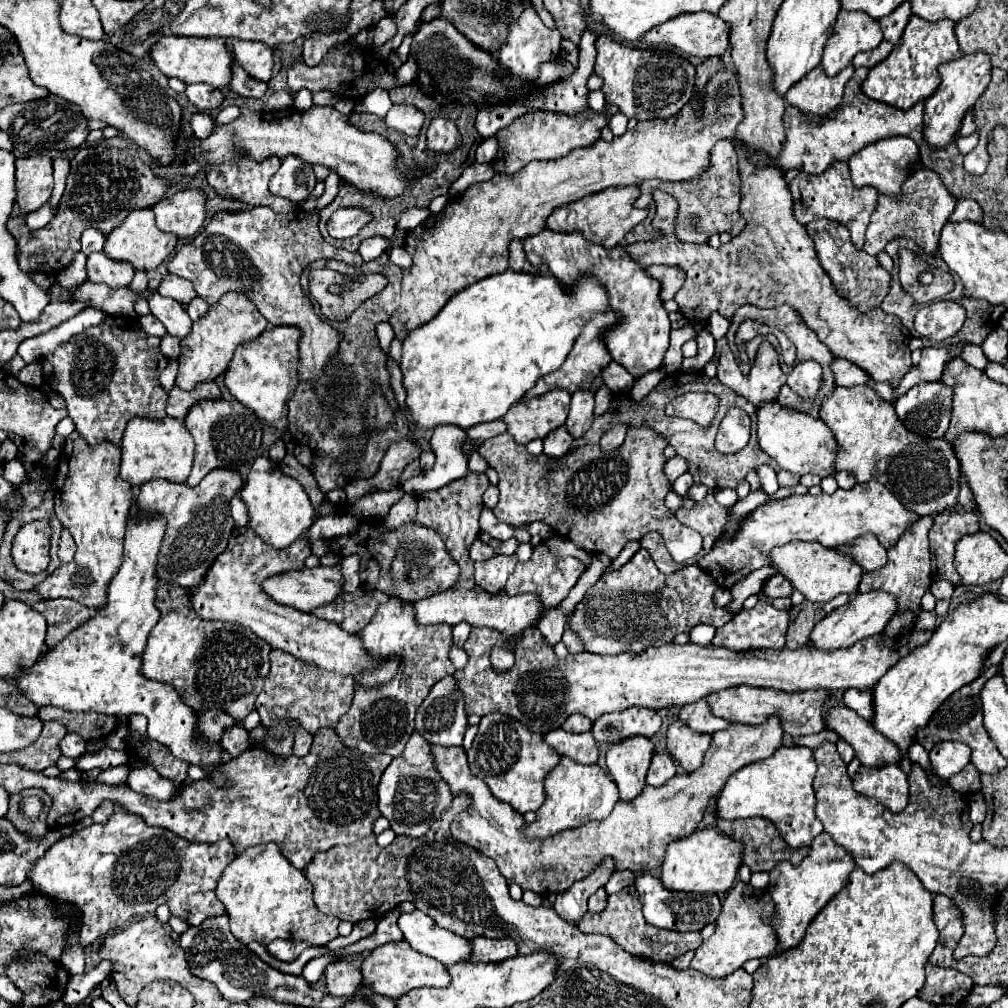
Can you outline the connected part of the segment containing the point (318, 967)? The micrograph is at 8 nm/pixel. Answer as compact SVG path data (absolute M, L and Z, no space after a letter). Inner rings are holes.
M319 956L319 958L315 958L315 960L309 960L309 962L305 964L305 968L303 968L303 978L309 980L309 984L315 984L315 982L323 976L325 964L329 964L329 962L333 962L333 960L335 960L335 958L331 958L331 956Z

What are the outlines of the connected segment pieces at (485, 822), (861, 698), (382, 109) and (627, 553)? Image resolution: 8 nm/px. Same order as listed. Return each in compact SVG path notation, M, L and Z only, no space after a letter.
M769 716L763 724L757 726L731 724L729 728L713 734L713 742L705 754L705 764L697 772L677 774L673 780L669 780L669 784L661 788L647 786L629 804L619 800L617 808L613 808L609 818L585 824L569 832L559 832L553 838L543 840L543 844L539 840L527 840L519 834L519 828L525 824L523 816L509 804L503 804L497 798L493 798L487 784L483 784L477 776L469 772L467 756L461 746L431 746L431 752L435 756L437 770L441 778L451 786L453 796L467 792L473 798L471 808L467 812L461 812L453 820L453 838L493 858L499 872L505 876L509 884L515 882L523 890L533 890L537 894L547 896L553 892L563 892L573 882L585 878L587 872L593 870L605 856L613 856L617 860L617 870L631 870L635 874L641 874L659 868L667 844L695 832L709 804L709 798L721 792L727 778L739 768L747 766L749 762L769 758L781 744L783 728L777 716Z
M843 692L843 704L851 710L855 710L865 720L871 720L873 708L871 708L871 692Z
M375 88L373 92L369 92L361 100L357 100L355 110L357 112L371 112L371 114L377 114L377 116L385 116L391 106L393 104L391 104L391 100L387 96L387 90L385 88Z
M633 540L629 542L629 544L625 544L625 548L621 550L621 554L619 554L619 558L617 560L613 560L607 568L605 568L605 572L603 572L603 576L609 572L609 570L617 570L619 566L623 566L633 554L635 554L641 548L639 540Z

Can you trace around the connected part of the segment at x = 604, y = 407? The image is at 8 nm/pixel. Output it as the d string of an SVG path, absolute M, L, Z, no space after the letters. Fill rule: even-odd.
M602 385L595 392L595 417L600 416L608 410L611 398L613 398L613 392L605 385Z

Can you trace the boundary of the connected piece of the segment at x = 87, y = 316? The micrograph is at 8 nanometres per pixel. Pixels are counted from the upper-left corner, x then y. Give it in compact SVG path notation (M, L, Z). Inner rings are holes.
M87 308L87 310L79 312L77 316L69 318L67 322L61 322L61 326L57 326L57 328L45 332L45 334L41 334L41 336L23 340L21 346L19 346L19 350L17 350L17 354L19 354L27 364L31 364L31 362L39 360L41 356L53 352L55 348L63 346L67 340L71 340L75 334L83 332L85 328L101 324L103 318L105 318L103 312L97 312L97 310Z

